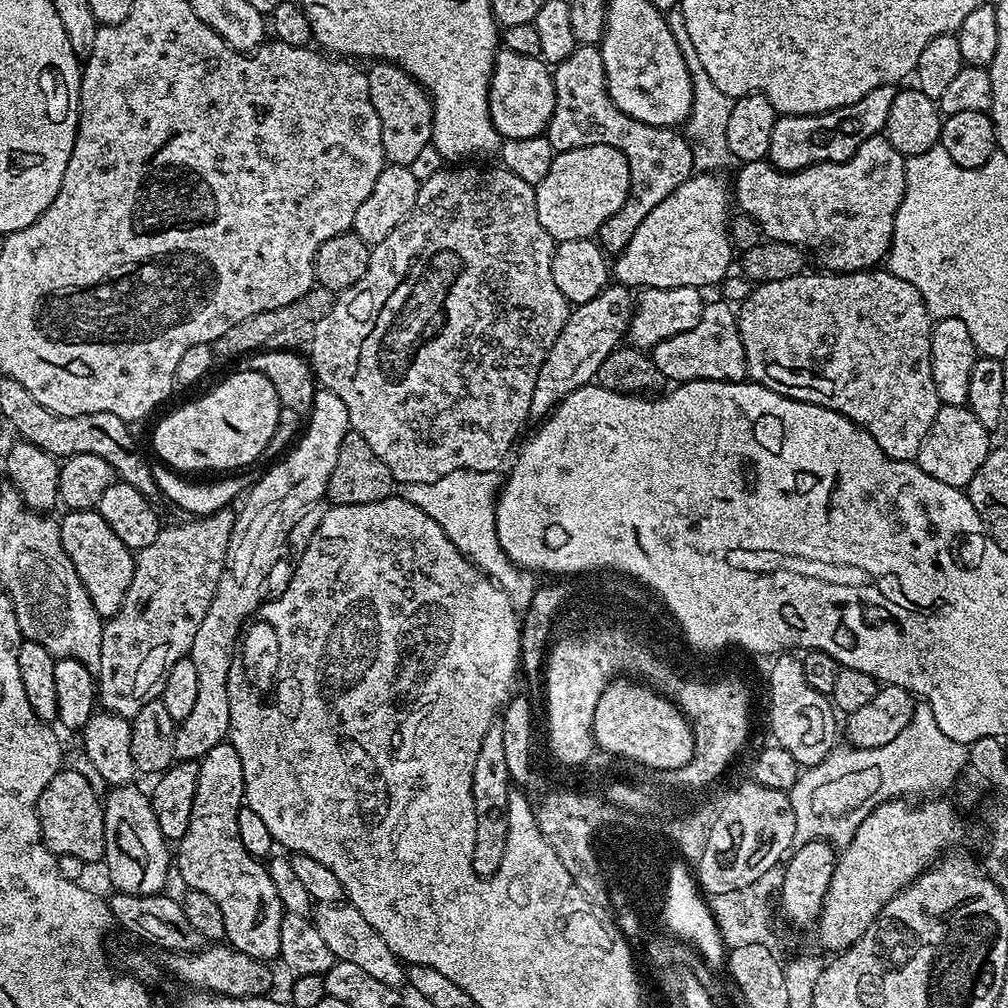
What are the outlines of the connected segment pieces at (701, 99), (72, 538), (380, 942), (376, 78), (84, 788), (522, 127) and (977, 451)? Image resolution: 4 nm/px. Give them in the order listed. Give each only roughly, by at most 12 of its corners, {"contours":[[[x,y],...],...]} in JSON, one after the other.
{"contours":[[[683,26],[675,29],[692,83],[686,121],[694,169],[720,174],[733,97],[722,94]],[[98,510],[65,511],[62,550],[101,618],[118,614],[133,549]],[[347,902],[316,904],[314,923],[337,961],[399,989],[406,968]],[[397,64],[367,69],[389,164],[432,143],[428,91]],[[61,767],[36,807],[53,856],[104,858],[104,805]],[[497,51],[488,109],[504,140],[547,129],[553,69]],[[943,405],[914,463],[967,489],[990,451],[966,406]]]}

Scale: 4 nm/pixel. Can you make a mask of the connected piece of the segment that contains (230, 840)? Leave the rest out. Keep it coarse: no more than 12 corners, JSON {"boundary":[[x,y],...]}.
{"boundary":[[242,758],[198,763],[175,867],[222,909],[224,940],[275,961],[285,911],[238,835]]}

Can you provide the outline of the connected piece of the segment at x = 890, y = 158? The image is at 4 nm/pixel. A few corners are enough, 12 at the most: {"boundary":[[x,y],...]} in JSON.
{"boundary":[[871,136],[841,164],[741,163],[734,204],[829,273],[892,246],[906,157]]}

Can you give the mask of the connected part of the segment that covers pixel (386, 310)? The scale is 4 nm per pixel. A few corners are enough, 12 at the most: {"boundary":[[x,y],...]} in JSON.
{"boundary":[[441,170],[311,329],[400,486],[503,469],[570,305]]}

